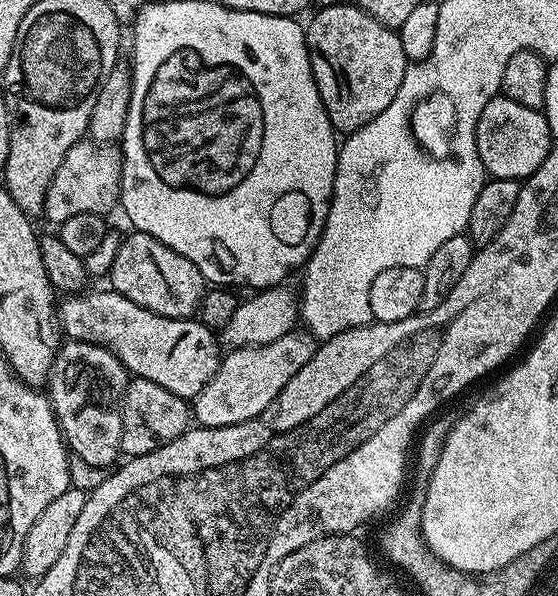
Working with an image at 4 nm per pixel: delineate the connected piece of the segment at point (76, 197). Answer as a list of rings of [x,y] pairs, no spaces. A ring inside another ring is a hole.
[[[78,140],[65,156],[63,164],[55,172],[49,187],[45,192],[45,213],[46,219],[50,218],[53,224],[60,224],[67,220],[67,216],[75,216],[79,212],[91,212],[92,214],[104,215],[105,210],[118,205],[121,197],[121,152],[113,144],[94,144],[89,140]]]

